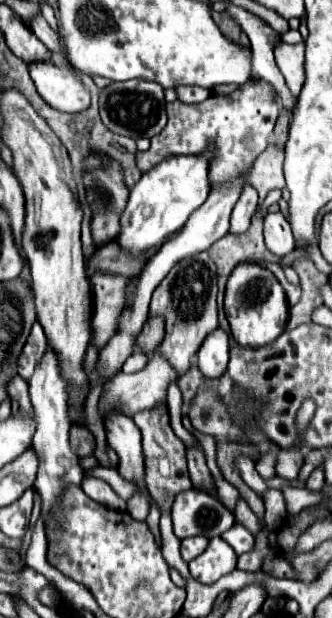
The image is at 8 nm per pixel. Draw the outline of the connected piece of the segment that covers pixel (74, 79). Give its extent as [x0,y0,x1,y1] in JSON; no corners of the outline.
[30,64,90,114]

